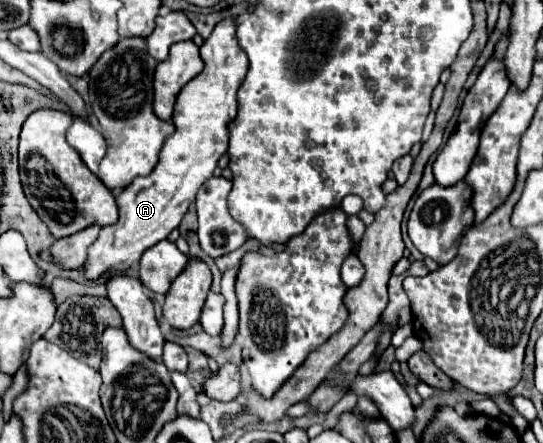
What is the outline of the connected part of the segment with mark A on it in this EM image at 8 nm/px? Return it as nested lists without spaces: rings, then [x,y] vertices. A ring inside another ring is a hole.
[[[233,19],[221,21],[213,29],[211,37],[201,47],[201,59],[205,69],[177,95],[171,119],[175,133],[163,143],[157,167],[149,177],[137,177],[129,187],[115,195],[115,203],[119,207],[119,221],[115,225],[107,225],[103,229],[91,225],[83,233],[63,237],[49,247],[61,269],[79,269],[83,265],[87,281],[97,281],[105,273],[123,273],[139,263],[145,249],[165,239],[181,223],[189,205],[195,201],[199,187],[213,175],[217,161],[227,151],[227,127],[237,115],[237,89],[245,77],[247,61],[245,53],[241,53],[241,47],[237,45]]]

